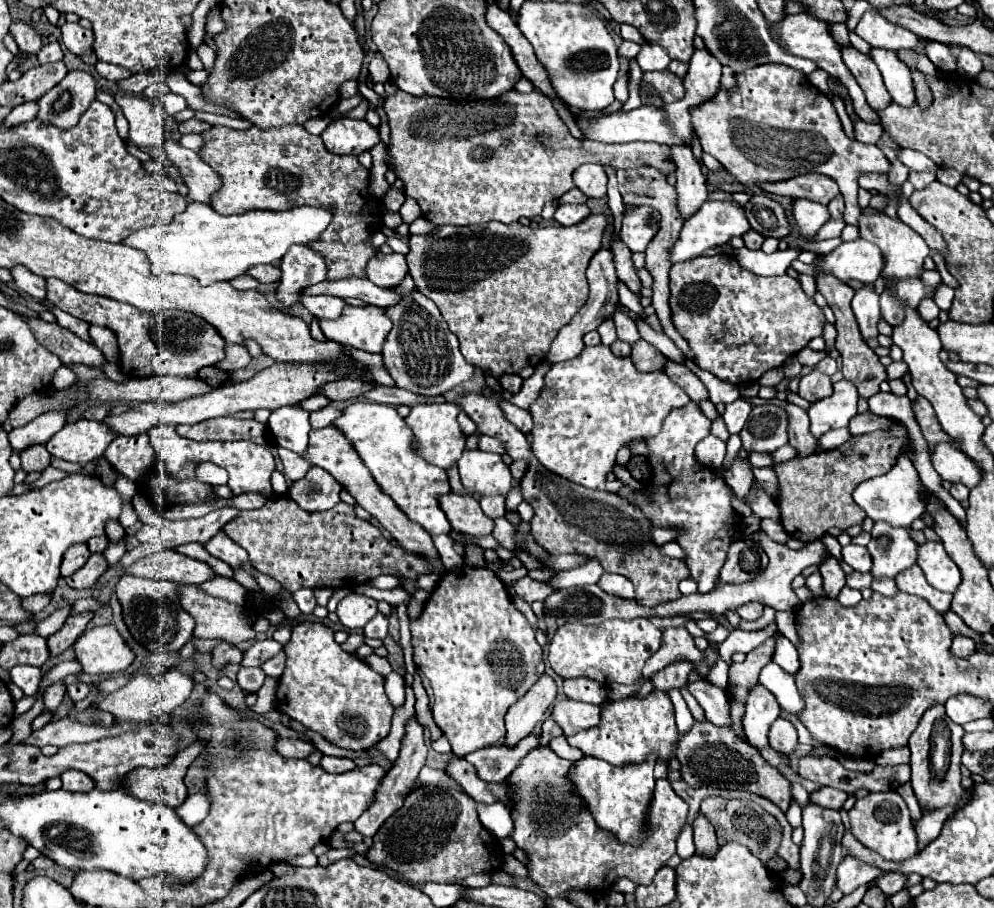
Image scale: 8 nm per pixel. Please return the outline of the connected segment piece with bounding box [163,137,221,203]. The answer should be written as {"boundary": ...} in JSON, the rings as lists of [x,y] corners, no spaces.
{"boundary":[[[165,137],[163,141],[163,149],[167,159],[179,169],[181,179],[185,181],[187,189],[189,189],[189,197],[193,201],[201,201],[201,203],[209,203],[209,195],[213,191],[217,191],[217,187],[221,185],[217,173],[205,165],[195,151],[183,147],[179,143],[179,139],[173,137]]]}

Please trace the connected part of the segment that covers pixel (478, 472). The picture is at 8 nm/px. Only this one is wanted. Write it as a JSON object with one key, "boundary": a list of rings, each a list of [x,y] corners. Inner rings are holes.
{"boundary":[[[463,451],[459,459],[459,473],[465,491],[477,493],[481,497],[489,493],[501,493],[507,497],[513,489],[513,475],[509,467],[501,461],[501,455],[487,451]]]}

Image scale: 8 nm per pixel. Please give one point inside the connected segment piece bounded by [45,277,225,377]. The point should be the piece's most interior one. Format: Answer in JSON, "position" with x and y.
{"position":[166,342]}

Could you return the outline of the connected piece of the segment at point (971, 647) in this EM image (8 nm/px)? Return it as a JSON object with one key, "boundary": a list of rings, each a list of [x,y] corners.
{"boundary":[[[953,637],[953,645],[951,645],[951,653],[955,657],[969,657],[975,653],[975,641],[969,637]]]}

